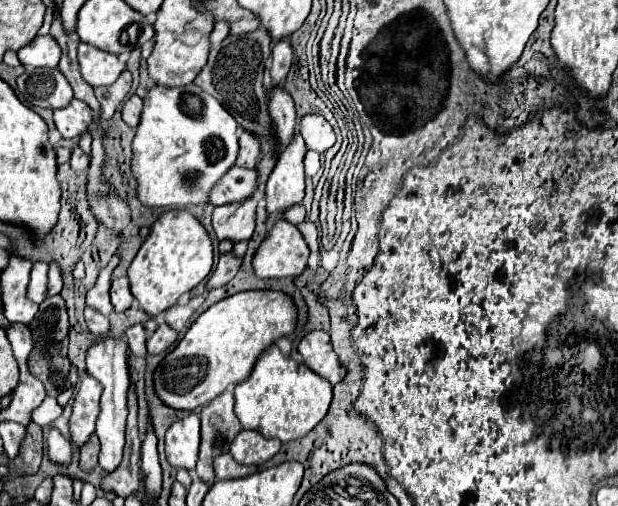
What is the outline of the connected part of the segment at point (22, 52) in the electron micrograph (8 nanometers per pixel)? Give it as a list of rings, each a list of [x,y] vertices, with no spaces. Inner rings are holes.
[[[38,36],[28,46],[18,50],[18,58],[24,66],[56,68],[60,62],[60,46],[52,36]]]

